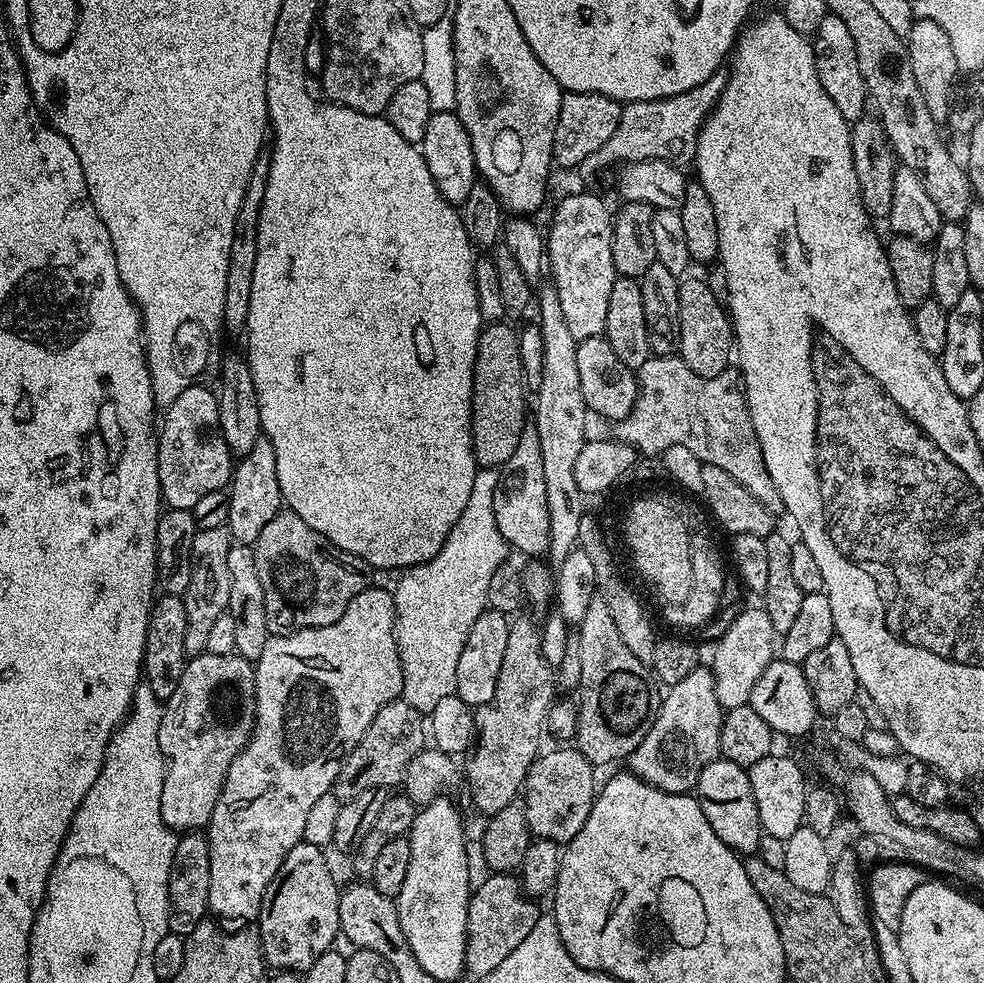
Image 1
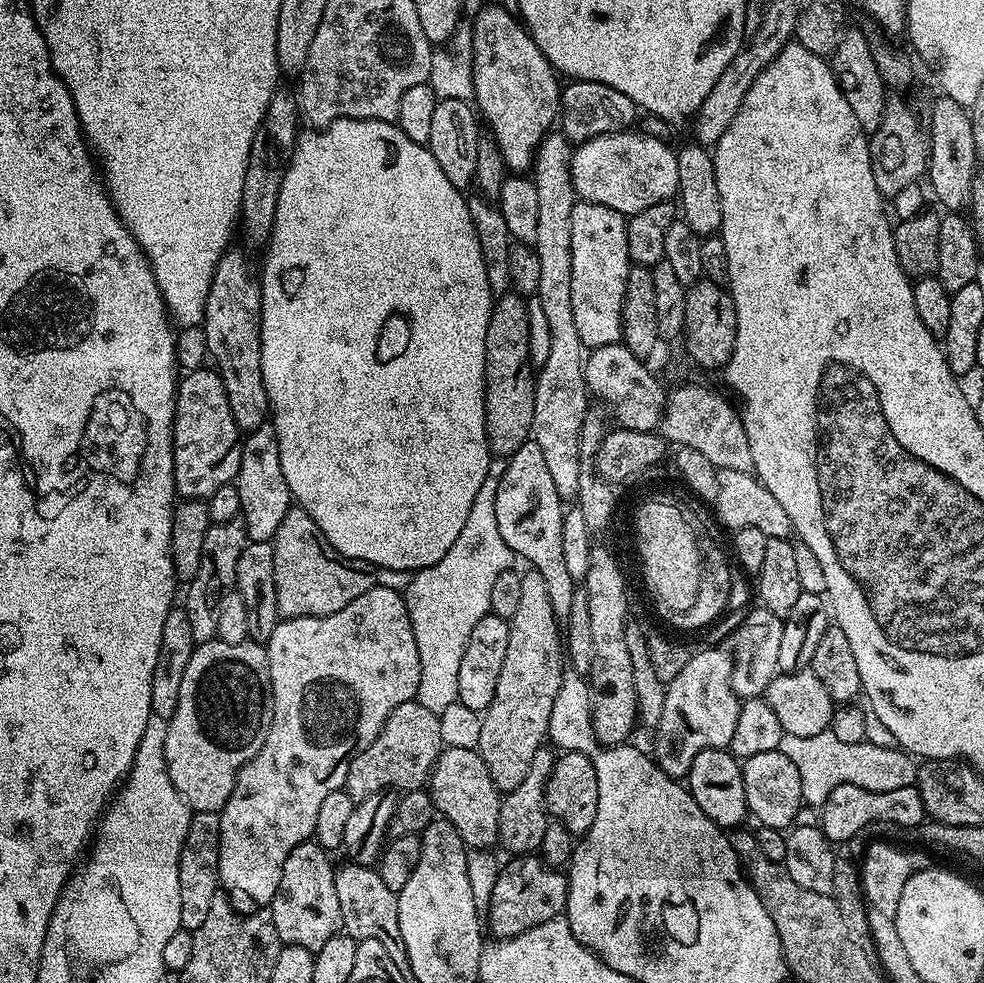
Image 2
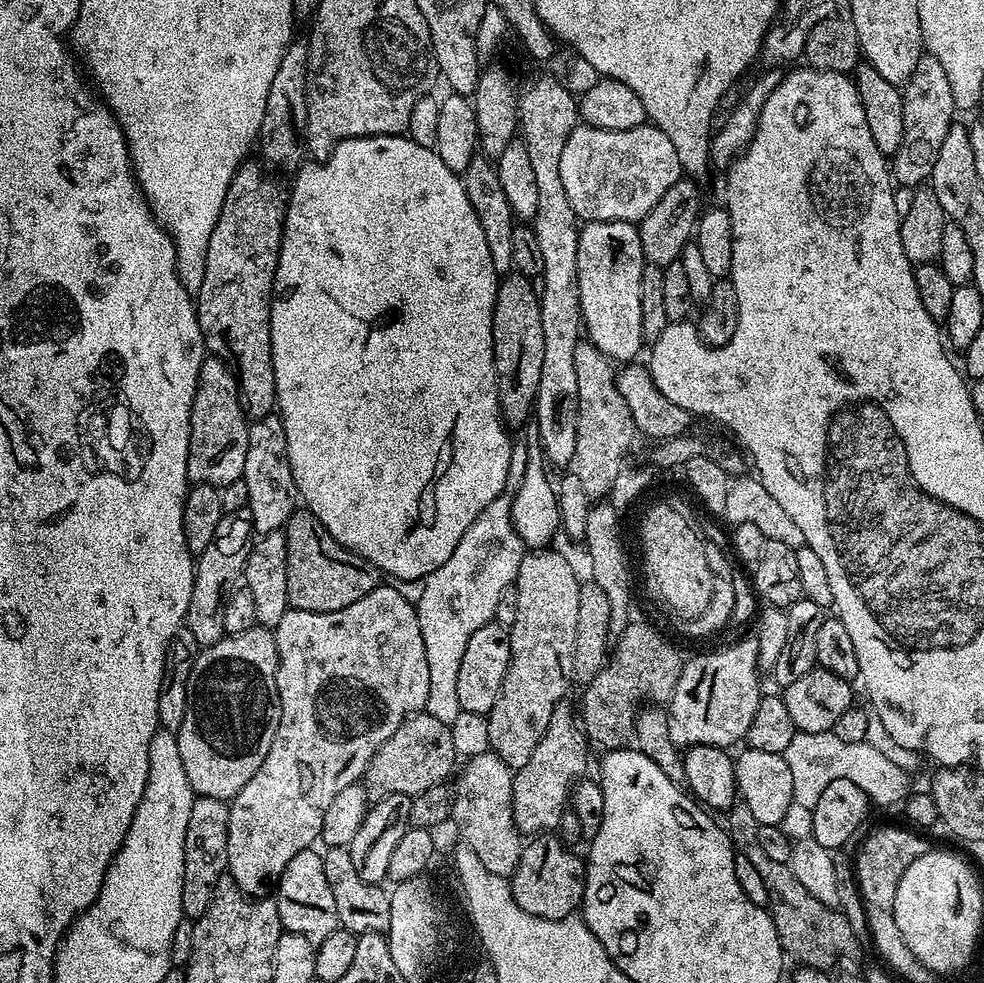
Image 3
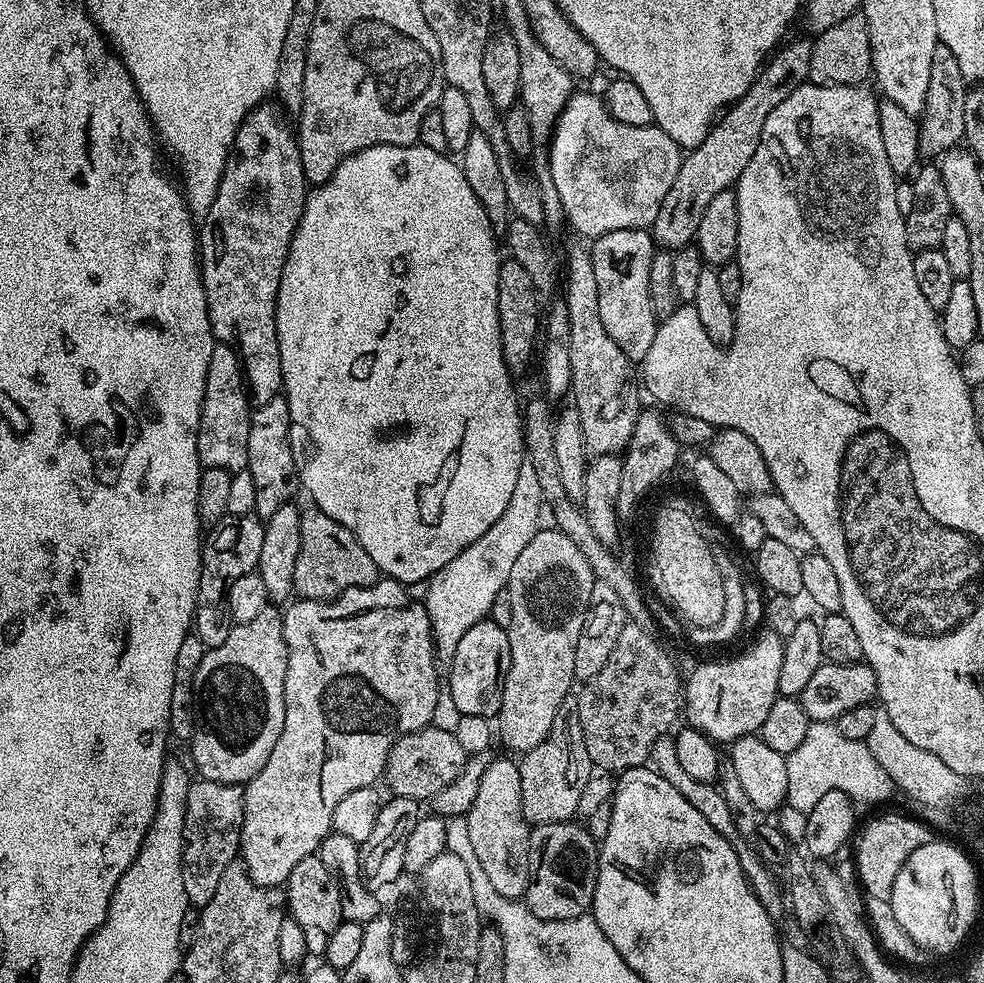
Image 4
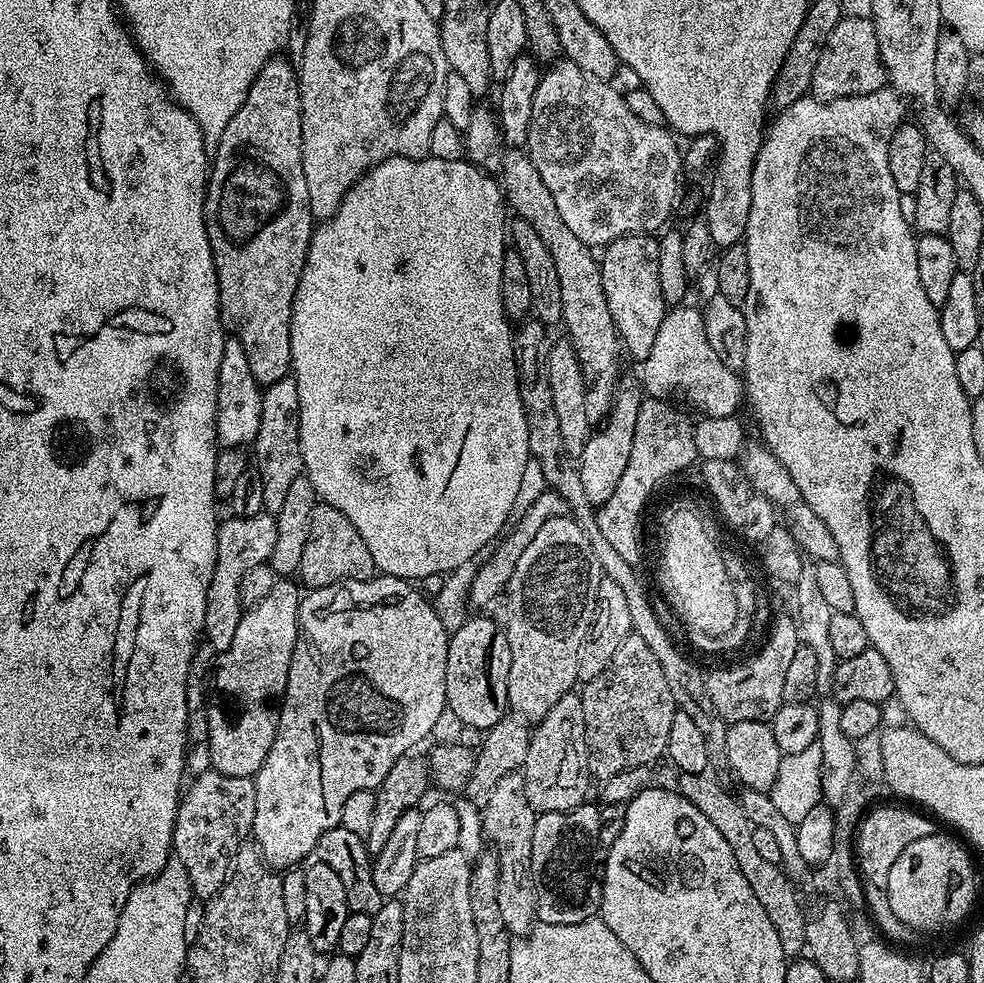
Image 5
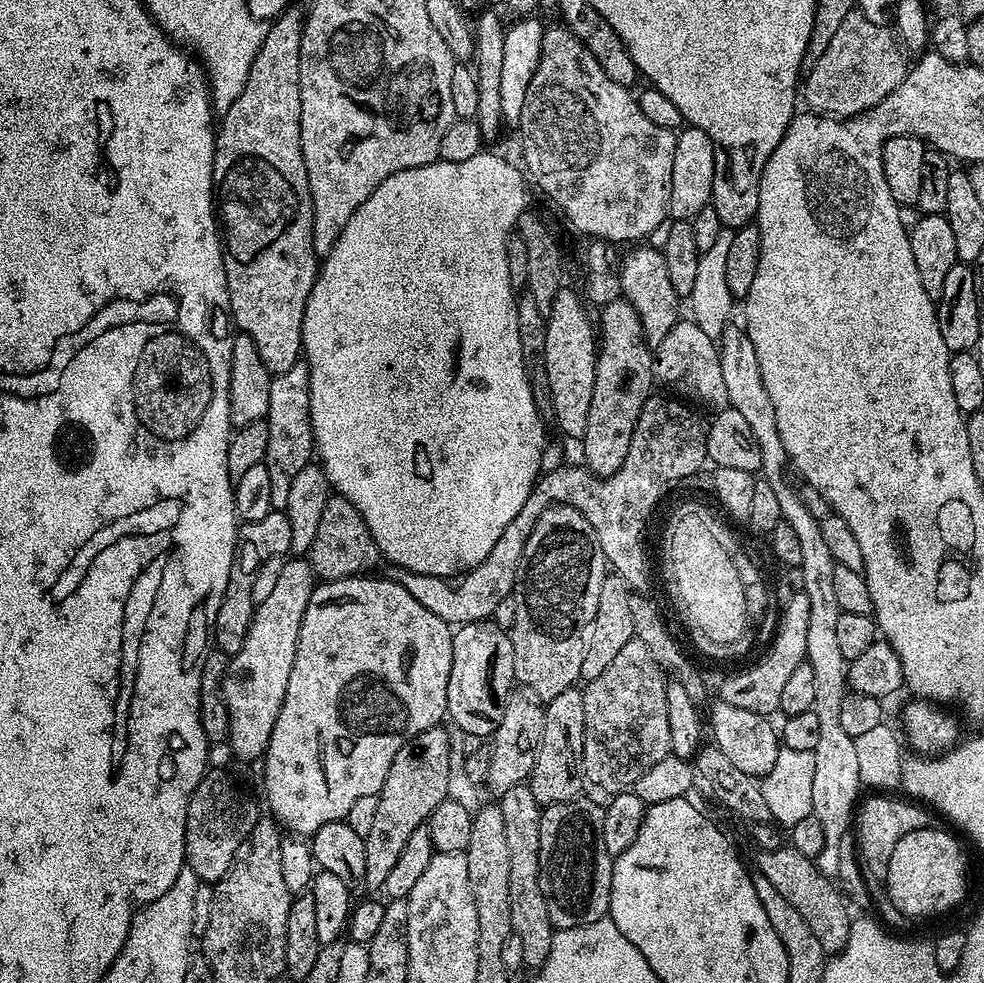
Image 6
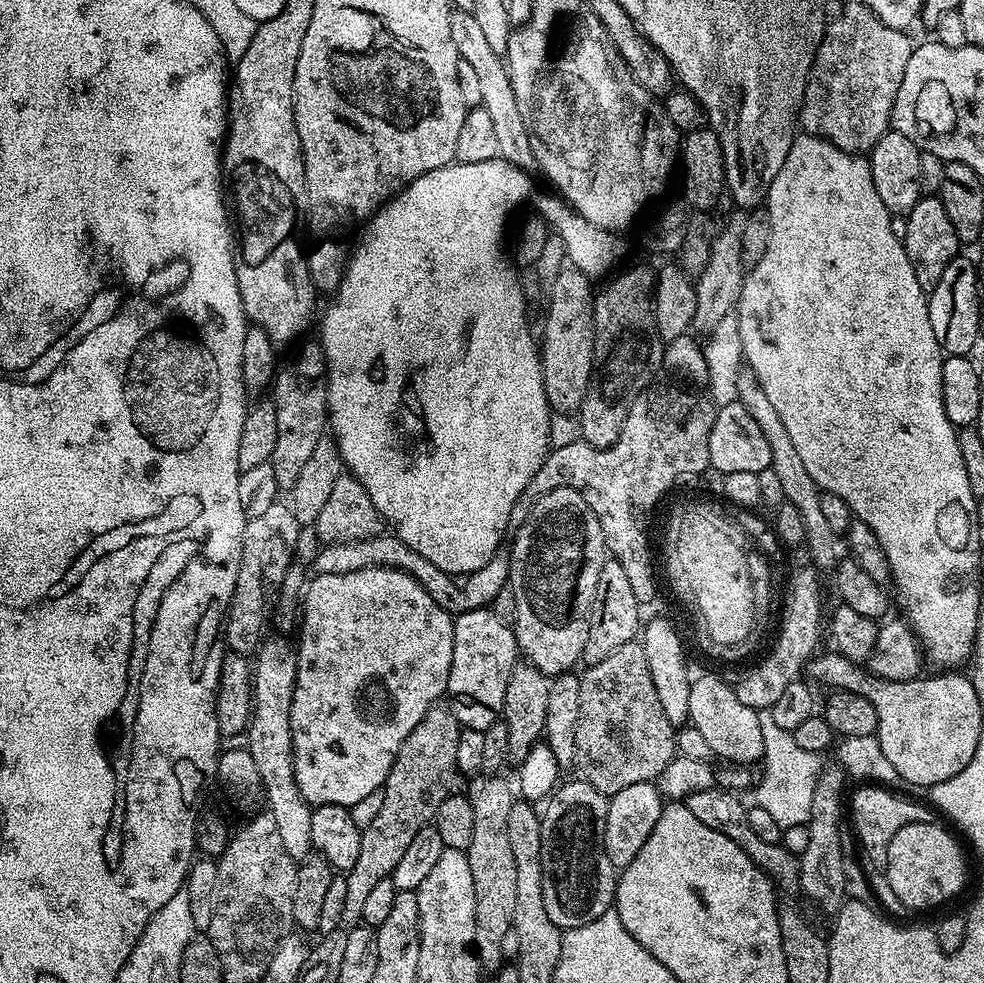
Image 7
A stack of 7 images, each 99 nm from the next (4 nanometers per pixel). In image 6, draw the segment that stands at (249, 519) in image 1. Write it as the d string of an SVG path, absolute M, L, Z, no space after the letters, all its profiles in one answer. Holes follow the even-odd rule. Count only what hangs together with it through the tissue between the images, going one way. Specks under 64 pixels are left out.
M301 362L290 366L290 370L273 375L266 419L270 438L266 445L264 465L270 474L270 502L273 509L283 510L290 498L290 485L293 484L298 470L314 460L316 443L310 422L310 370L307 364Z

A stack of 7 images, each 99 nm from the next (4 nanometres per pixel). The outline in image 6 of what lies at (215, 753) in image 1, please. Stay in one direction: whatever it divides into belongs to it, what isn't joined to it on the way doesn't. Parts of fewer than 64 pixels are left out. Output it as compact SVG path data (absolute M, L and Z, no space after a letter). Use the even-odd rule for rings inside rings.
M291 558L285 559L282 571L278 574L278 582L274 586L273 592L268 595L261 604L256 605L256 613L252 615L250 622L250 630L246 634L246 642L242 642L242 650L238 650L236 656L231 657L228 661L228 669L224 675L224 685L222 686L222 694L224 695L224 705L230 714L230 730L228 731L227 747L232 747L232 752L240 760L256 760L259 761L264 755L264 751L268 749L270 742L270 734L274 730L274 722L278 722L278 714L282 710L282 702L286 694L286 682L290 682L290 670L294 666L294 654L298 650L298 634L302 630L302 618L306 614L306 606L310 606L310 594L314 594L318 577L312 568L312 563L307 558Z

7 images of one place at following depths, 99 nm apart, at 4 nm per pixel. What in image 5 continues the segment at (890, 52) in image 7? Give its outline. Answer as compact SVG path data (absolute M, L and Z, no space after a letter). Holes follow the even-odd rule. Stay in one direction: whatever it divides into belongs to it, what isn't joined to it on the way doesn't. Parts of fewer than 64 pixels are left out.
M844 16L838 22L838 26L834 26L834 30L830 30L830 38L826 38L826 47L818 58L818 66L814 66L811 95L821 100L837 100L843 96L870 94L874 90L885 87L885 84L884 63L878 50L876 25L872 23L871 19L863 20L853 16Z

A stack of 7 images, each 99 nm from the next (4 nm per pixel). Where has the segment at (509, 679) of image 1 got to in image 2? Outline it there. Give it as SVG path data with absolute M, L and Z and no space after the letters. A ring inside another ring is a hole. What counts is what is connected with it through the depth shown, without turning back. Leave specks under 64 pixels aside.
M531 570L525 571L520 581L522 594L518 611L514 614L514 618L508 621L510 642L506 642L506 658L502 662L502 674L498 674L494 702L490 702L488 709L482 713L482 734L478 734L475 747L482 762L486 762L501 793L514 790L514 786L518 786L518 782L526 778L530 762L534 762L534 754L538 754L538 750L548 740L550 709L554 706L554 698L558 694L558 686L562 686L562 674L566 670L566 660L562 655L562 624L556 619L550 594L546 594L546 582L538 573Z

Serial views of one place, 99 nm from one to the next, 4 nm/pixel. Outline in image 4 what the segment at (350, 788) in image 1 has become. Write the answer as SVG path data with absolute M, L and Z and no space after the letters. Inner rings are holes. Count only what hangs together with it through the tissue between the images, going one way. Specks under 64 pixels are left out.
M429 726L406 734L398 738L398 742L394 742L384 767L382 780L383 783L388 783L392 796L405 796L411 800L428 802L438 794L438 790L450 786L450 782L454 782L454 778L462 774L468 758L469 755L462 750L455 732Z

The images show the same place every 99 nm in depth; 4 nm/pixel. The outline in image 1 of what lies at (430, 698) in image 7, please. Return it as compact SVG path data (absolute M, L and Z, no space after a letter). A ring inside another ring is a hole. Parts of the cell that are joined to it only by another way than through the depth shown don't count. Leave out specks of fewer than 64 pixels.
M369 586L366 590L362 590L362 594L355 596L350 602L350 606L346 606L346 614L342 614L342 618L338 618L338 622L334 622L330 626L307 628L306 630L291 632L285 636L269 635L266 650L262 650L262 654L254 662L256 669L256 721L252 727L252 737L248 740L247 746L238 754L238 758L234 758L230 762L230 770L224 779L222 794L214 806L214 814L210 818L206 829L208 845L210 846L210 898L208 899L208 910L213 917L216 915L221 916L224 920L252 921L259 917L262 898L266 894L266 886L270 886L274 874L278 874L278 866L282 866L286 854L290 854L290 850L294 850L294 846L303 841L306 818L310 809L313 808L314 802L318 802L318 798L322 798L322 794L333 791L335 780L338 778L344 759L362 742L363 735L366 734L366 730L369 729L371 722L374 720L374 714L378 714L378 710L392 700L401 699L404 683L402 682L402 662L400 661L398 642L396 641L394 598L389 589L376 587Z

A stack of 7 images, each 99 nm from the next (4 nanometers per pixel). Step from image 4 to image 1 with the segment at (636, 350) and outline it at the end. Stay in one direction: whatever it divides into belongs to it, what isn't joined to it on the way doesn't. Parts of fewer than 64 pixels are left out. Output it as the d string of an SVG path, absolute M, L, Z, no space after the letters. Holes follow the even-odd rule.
M572 192L569 196L564 196L560 201L556 204L556 214L552 218L552 225L549 226L548 232L546 228L546 264L550 269L550 276L552 272L552 280L550 280L551 287L556 289L556 293L558 294L558 302L562 302L562 314L566 316L566 327L570 329L570 334L574 334L574 338L577 342L585 340L586 338L594 338L595 336L603 336L604 335L604 327L606 326L606 310L610 307L610 290L614 290L614 282L616 281L616 267L614 266L614 254L612 253L612 222L614 219L613 209L610 207L608 209L608 204L603 200L600 196L595 196L592 192Z

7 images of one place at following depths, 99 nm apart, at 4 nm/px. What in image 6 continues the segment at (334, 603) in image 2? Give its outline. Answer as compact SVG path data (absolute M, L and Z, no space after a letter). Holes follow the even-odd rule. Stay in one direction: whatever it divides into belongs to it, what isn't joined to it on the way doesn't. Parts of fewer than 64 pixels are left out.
M335 494L329 495L326 507L322 509L322 519L318 522L312 549L307 552L306 558L312 563L317 577L324 582L371 573L371 568L382 560L362 514L354 510L349 500Z

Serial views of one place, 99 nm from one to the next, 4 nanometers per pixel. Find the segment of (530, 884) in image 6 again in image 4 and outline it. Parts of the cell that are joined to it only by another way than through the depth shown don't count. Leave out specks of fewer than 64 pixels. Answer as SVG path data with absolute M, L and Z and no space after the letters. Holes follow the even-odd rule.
M489 759L486 774L482 774L478 795L474 798L474 806L470 806L467 818L474 855L482 870L486 870L490 886L506 898L520 900L530 882L530 825L522 814L522 778L520 765L515 759Z

